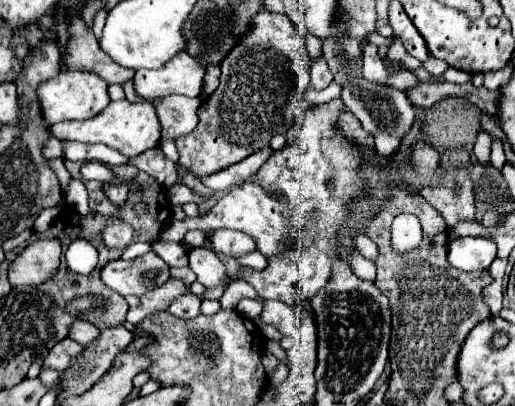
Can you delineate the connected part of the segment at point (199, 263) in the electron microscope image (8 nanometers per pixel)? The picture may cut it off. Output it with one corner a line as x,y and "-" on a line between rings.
191,248
189,266
203,286
217,288
225,284
225,264
211,248

